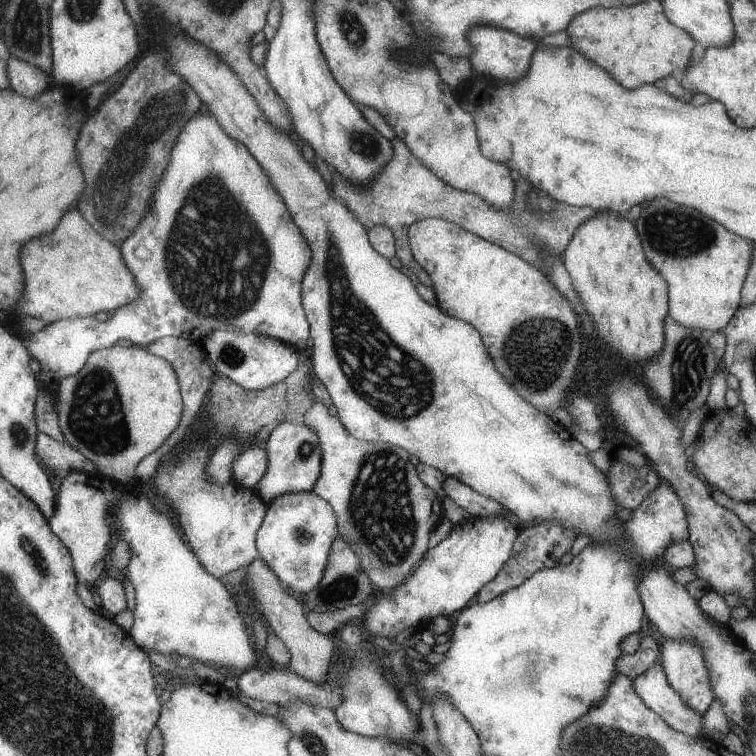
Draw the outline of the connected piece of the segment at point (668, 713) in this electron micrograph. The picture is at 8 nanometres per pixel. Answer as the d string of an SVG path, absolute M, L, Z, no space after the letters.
M658 662L631 680L633 691L645 707L659 715L672 730L689 737L699 736L702 715L685 707L676 691L669 688L665 676Z

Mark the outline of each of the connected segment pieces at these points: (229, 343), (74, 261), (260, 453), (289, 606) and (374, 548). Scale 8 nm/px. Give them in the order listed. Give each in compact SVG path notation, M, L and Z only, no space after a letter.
M216 331L203 338L199 344L212 363L215 375L228 377L247 391L267 389L282 382L297 368L303 357L302 352L292 345L261 334Z
M75 208L69 210L53 233L46 233L31 240L22 249L21 256L28 288L18 310L15 313L5 311L7 314L25 314L53 325L64 319L93 317L98 312L113 313L140 296L140 288L124 262L119 244L108 242L93 231L91 224Z
M252 443L236 457L232 463L232 481L238 486L253 489L262 477L267 466L267 455L259 445Z
M258 556L246 569L248 574L244 583L251 589L252 599L256 605L255 615L261 615L269 631L287 648L290 660L286 666L297 677L315 685L323 685L326 682L330 658L333 656L331 637L317 633L309 626L306 610L300 598L284 590L263 559Z
M315 403L313 406L304 414L300 423L303 424L308 430L311 430L316 435L317 441L319 442L320 449L320 477L316 484L313 486L312 492L321 499L324 499L332 510L336 514L336 528L337 535L342 537L348 546L355 552L358 557L360 568L364 571L369 581L373 584L376 592L389 592L395 589L398 585L403 583L403 578L409 574L413 562L417 562L421 558L421 554L427 548L427 536L429 532L435 528L435 520L439 522L443 518L443 509L440 498L435 498L435 492L427 486L424 486L423 480L419 478L419 474L415 474L415 468L411 466L409 462L409 454L403 450L403 448L397 448L386 443L379 443L378 441L361 441L355 439L353 436L345 430L343 424L336 416L331 416L327 413L327 408L323 407L321 403Z

